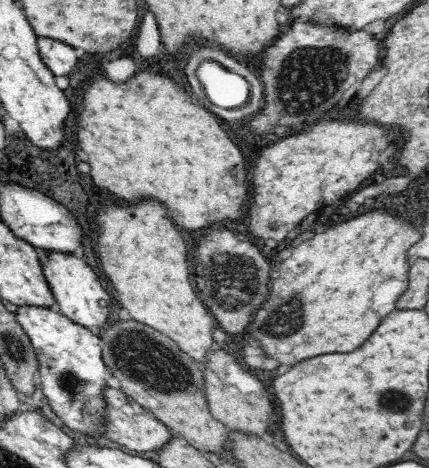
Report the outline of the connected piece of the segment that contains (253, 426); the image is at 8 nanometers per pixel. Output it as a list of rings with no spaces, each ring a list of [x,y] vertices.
[[[217,347],[210,350],[206,364],[199,362],[204,375],[205,399],[211,415],[232,431],[240,431],[246,435],[258,435],[266,438],[266,430],[270,422],[274,422],[274,406],[272,394],[266,392],[264,384],[250,372],[251,369],[238,362],[237,358]]]

